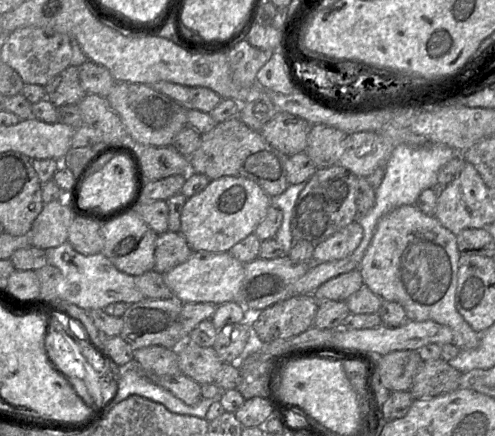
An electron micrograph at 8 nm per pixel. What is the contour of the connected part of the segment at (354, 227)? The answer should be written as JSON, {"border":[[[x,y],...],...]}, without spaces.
{"border":[[[357,221],[314,247],[312,263],[336,261],[349,257],[359,245],[363,230]]]}

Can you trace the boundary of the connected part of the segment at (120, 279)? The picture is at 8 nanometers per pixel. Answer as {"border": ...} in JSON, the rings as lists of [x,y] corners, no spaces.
{"border":[[[67,241],[58,247],[45,250],[48,264],[57,267],[62,279],[57,285],[57,301],[65,301],[86,311],[104,310],[115,302],[134,304],[145,299],[135,285],[135,277],[118,270],[102,253],[83,255]]]}

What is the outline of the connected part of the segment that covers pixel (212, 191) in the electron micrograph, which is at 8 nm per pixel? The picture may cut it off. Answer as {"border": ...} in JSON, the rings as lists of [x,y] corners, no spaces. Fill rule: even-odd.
{"border":[[[238,176],[212,179],[204,190],[186,200],[180,233],[193,251],[229,252],[235,244],[254,233],[270,205],[271,198],[251,179]]]}

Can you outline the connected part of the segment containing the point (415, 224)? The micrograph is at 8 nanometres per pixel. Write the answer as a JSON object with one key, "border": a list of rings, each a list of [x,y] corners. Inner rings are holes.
{"border":[[[401,205],[384,215],[376,226],[374,235],[358,266],[363,285],[383,301],[402,306],[407,320],[433,321],[448,326],[453,335],[452,344],[460,350],[475,349],[479,335],[473,331],[455,307],[458,260],[456,235],[446,229],[434,215],[423,213],[416,205]]]}

